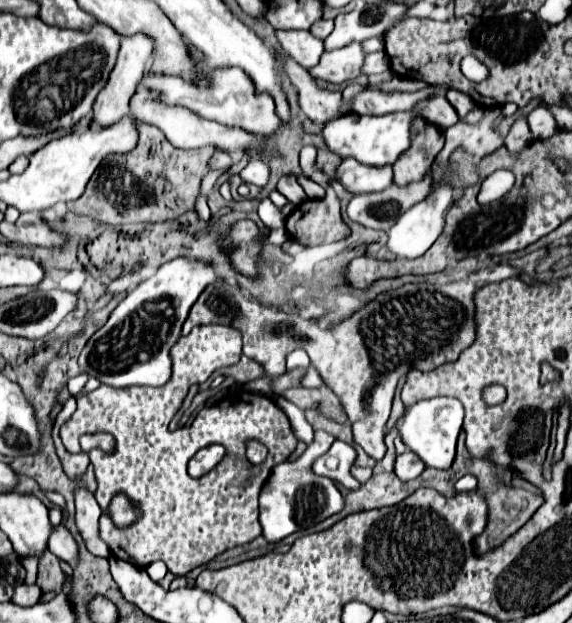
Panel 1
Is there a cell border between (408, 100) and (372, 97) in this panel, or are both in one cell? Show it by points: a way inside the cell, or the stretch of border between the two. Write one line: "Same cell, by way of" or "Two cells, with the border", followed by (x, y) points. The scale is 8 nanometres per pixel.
Same cell, by way of (390, 105)

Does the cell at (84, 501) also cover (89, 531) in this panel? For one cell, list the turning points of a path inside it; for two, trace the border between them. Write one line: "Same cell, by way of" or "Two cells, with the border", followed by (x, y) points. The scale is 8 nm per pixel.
Same cell, by way of (90, 517)

